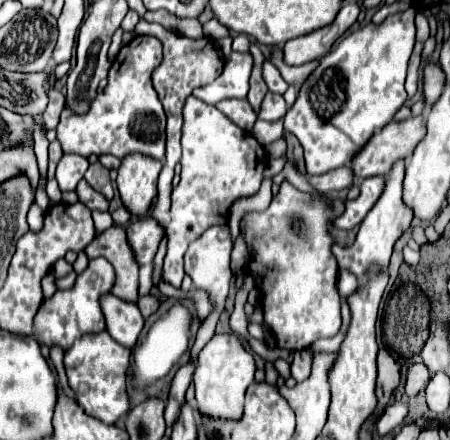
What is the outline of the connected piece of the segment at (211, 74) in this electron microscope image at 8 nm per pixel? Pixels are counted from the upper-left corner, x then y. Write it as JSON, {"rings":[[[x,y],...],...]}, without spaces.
{"rings":[[[140,20],[136,26],[136,34],[154,34],[160,38],[162,46],[164,46],[164,62],[154,70],[154,88],[162,100],[162,106],[166,110],[168,116],[168,126],[166,126],[166,160],[162,164],[162,172],[158,178],[158,196],[156,202],[150,210],[152,218],[156,218],[162,226],[168,226],[168,210],[170,210],[170,192],[172,192],[172,178],[174,178],[174,166],[180,162],[180,130],[182,130],[182,106],[186,96],[192,94],[194,88],[200,88],[204,84],[210,84],[216,80],[216,76],[220,76],[220,70],[224,66],[214,40],[210,38],[202,38],[202,40],[192,40],[186,38],[182,34],[170,32],[166,28],[162,28],[160,24],[150,24],[146,20]]]}

